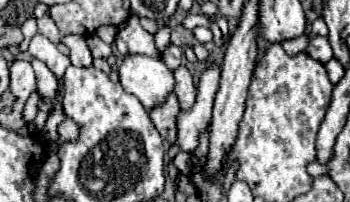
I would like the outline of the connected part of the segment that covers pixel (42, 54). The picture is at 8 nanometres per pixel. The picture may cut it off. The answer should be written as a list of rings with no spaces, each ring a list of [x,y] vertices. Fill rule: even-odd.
[[[36,34],[36,36],[30,40],[28,52],[30,52],[34,58],[42,60],[42,62],[54,72],[56,78],[60,78],[68,68],[68,64],[70,64],[68,56],[64,56],[64,54],[56,48],[56,44],[50,42],[50,40],[48,40],[46,36],[42,36],[42,34]]]

